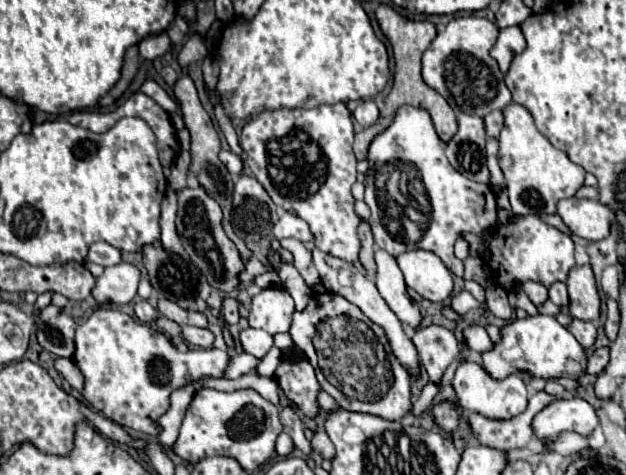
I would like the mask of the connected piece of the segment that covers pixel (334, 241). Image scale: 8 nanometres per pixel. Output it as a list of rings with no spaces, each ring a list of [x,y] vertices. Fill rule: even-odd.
[[[324,104],[320,108],[296,108],[296,110],[274,110],[264,112],[258,118],[246,122],[240,138],[242,150],[246,154],[246,164],[258,182],[266,188],[270,198],[290,214],[306,220],[312,236],[314,246],[322,252],[342,258],[346,262],[356,262],[360,252],[358,240],[358,222],[360,218],[354,212],[354,196],[350,192],[352,184],[356,182],[356,156],[352,152],[354,144],[354,128],[350,120],[350,112],[346,104]]]

